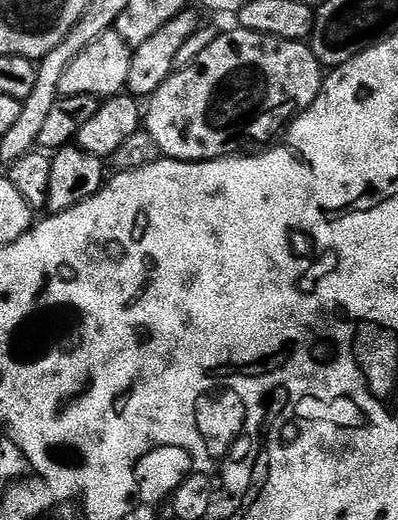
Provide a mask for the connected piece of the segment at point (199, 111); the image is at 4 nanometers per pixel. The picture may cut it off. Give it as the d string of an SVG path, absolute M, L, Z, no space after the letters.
M233 27L230 33L218 32L213 38L213 42L189 65L170 73L168 79L153 92L152 97L148 98L147 104L143 109L143 129L151 135L151 139L157 145L158 154L164 155L170 161L213 161L226 152L225 141L229 145L237 145L240 141L245 141L250 137L257 144L257 147L266 144L265 137L269 137L276 131L277 125L288 126L291 118L298 111L308 109L309 104L321 94L321 83L323 80L323 67L315 59L312 49L303 41L292 41L291 39L279 39L275 35L263 35L255 31L247 31L240 27Z

